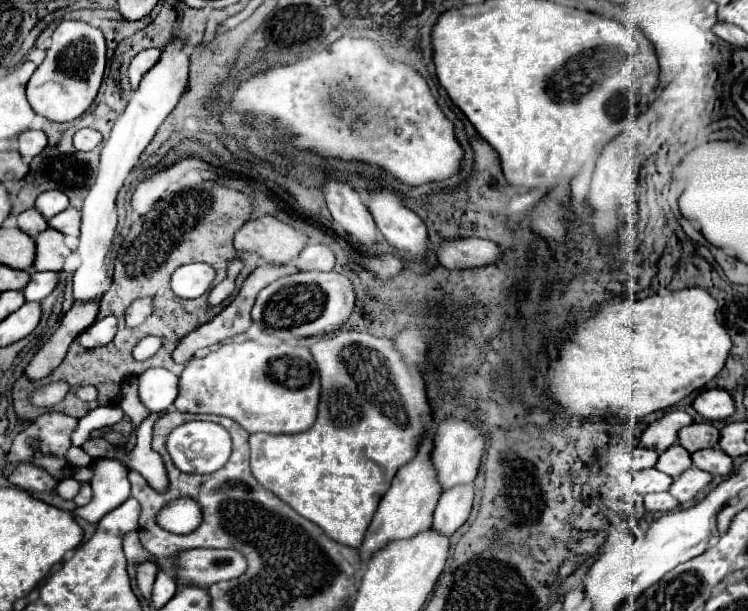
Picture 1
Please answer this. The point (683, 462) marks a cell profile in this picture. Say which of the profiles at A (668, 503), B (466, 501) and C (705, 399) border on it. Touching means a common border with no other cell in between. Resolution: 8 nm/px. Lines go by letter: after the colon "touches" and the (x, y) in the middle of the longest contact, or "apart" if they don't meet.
A: apart
B: apart
C: apart

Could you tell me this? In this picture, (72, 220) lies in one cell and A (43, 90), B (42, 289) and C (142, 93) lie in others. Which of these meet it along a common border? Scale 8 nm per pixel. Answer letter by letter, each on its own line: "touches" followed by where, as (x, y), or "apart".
A: apart
B: apart
C: touches (80, 222)

